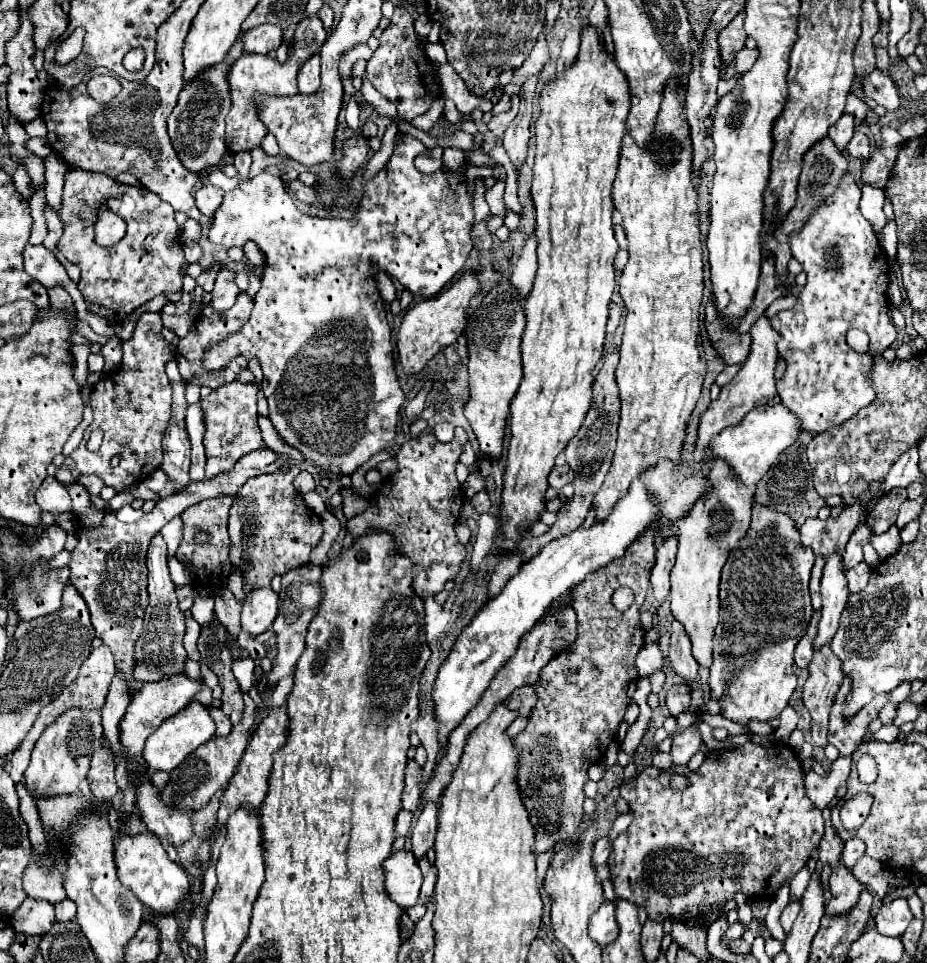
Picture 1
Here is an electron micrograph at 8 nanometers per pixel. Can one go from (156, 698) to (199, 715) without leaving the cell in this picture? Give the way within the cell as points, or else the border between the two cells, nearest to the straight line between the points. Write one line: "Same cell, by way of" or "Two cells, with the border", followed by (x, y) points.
Two cells, with the border (144, 763), (143, 748), (148, 737), (164, 721), (183, 711), (184, 707), (187, 707), (195, 700)

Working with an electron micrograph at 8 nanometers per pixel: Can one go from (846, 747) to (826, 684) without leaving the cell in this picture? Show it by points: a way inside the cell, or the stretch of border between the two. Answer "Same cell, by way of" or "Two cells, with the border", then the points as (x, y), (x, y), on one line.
Two cells, with the border (829, 744), (827, 738), (829, 727), (829, 714), (836, 693), (842, 686), (843, 678), (845, 676)

